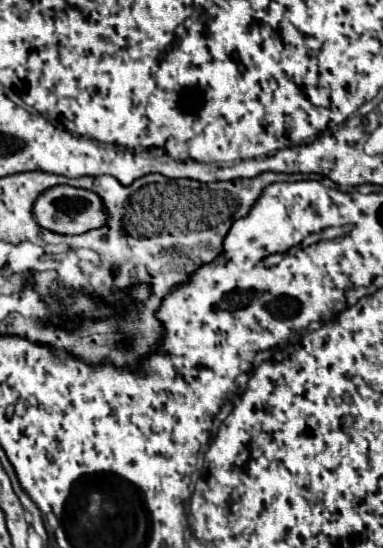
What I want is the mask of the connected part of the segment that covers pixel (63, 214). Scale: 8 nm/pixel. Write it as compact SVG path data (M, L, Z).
M57 185L57 187L45 191L35 201L33 215L43 229L49 229L49 231L55 231L61 235L87 233L91 229L103 227L109 219L107 209L103 207L103 199L99 199L99 195L95 195L89 189L77 189L77 187L69 187L69 185Z

